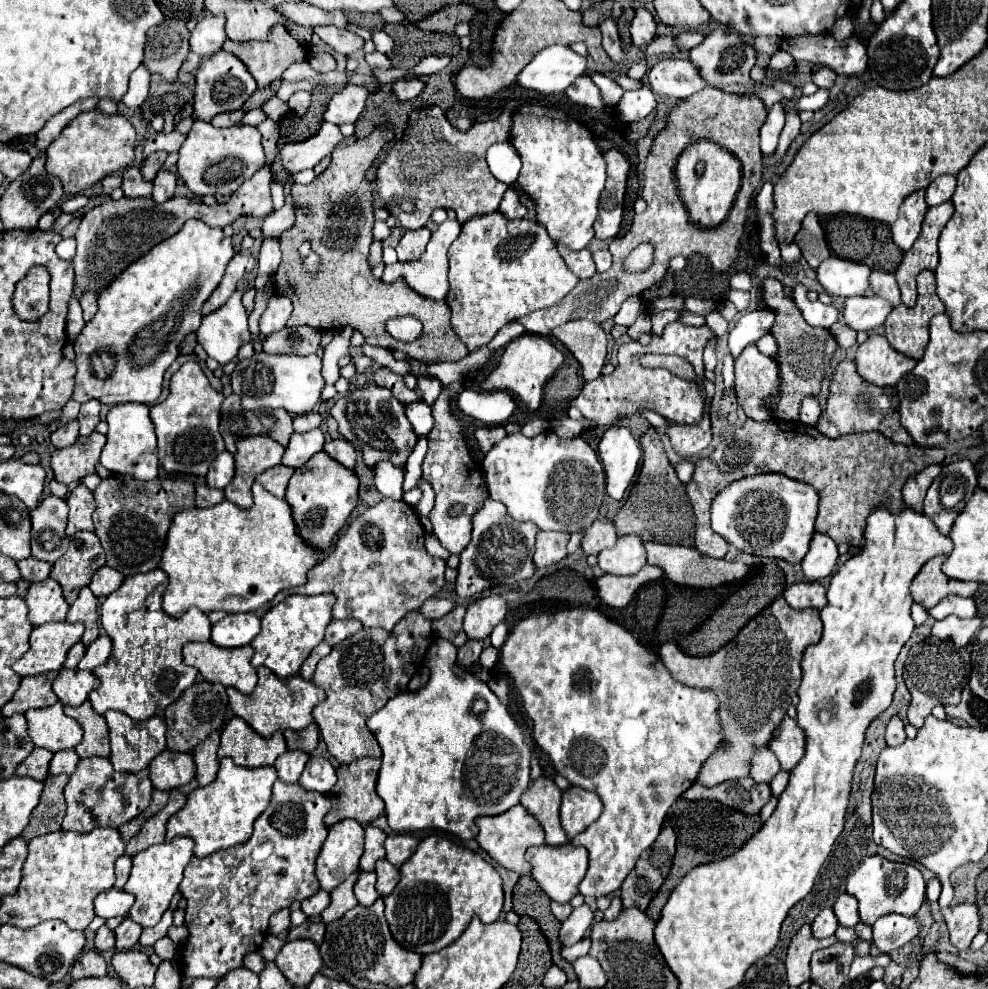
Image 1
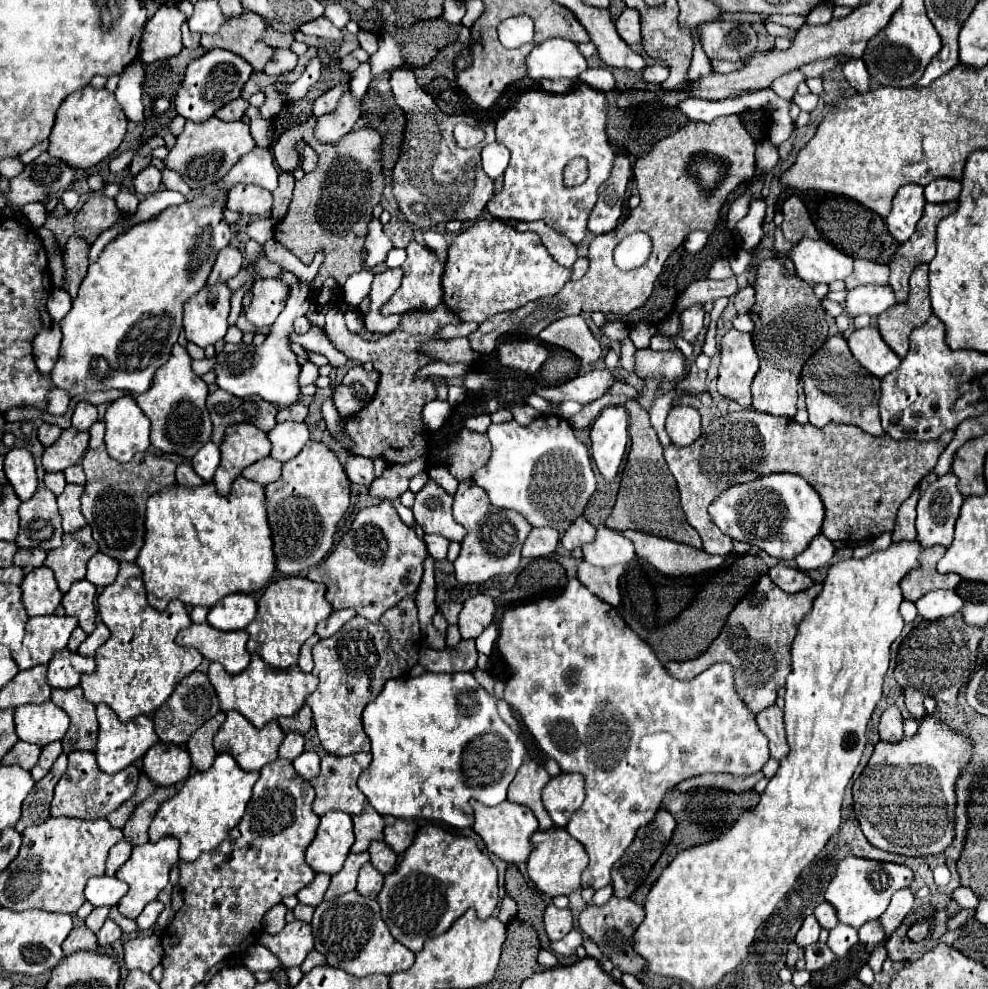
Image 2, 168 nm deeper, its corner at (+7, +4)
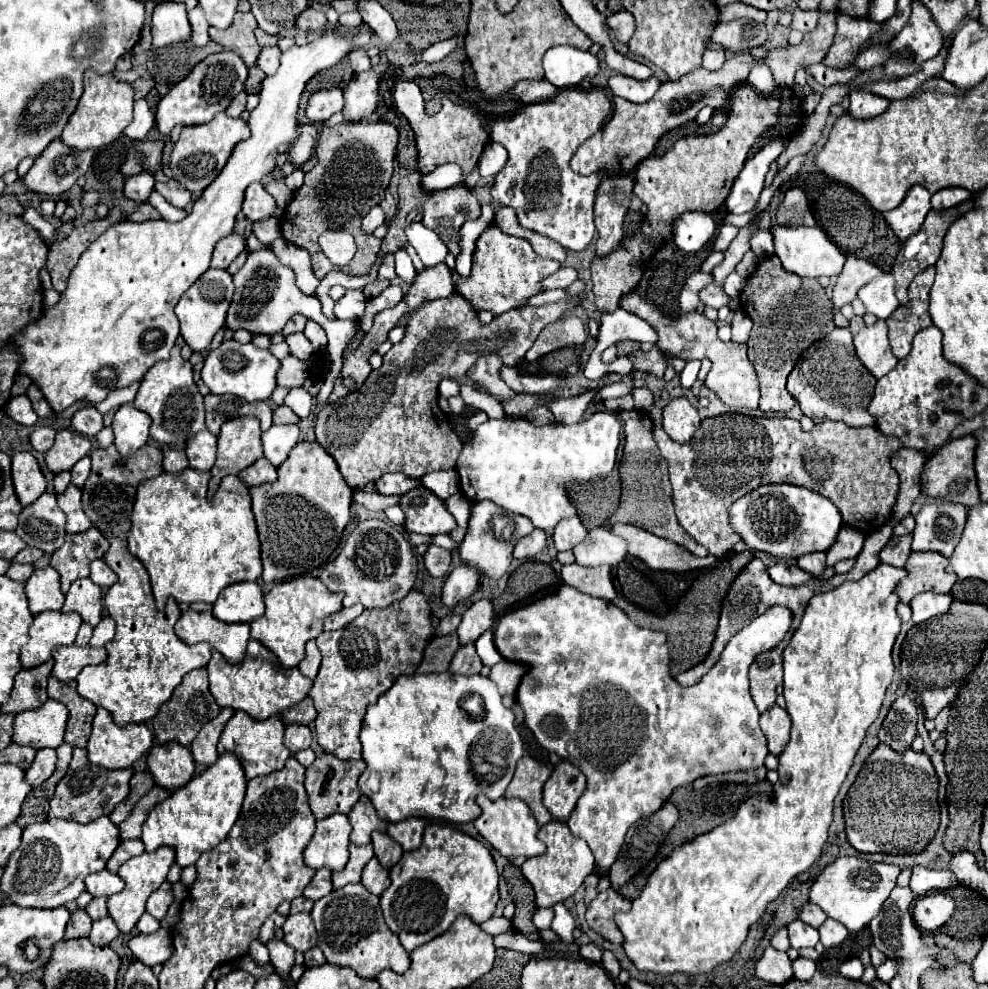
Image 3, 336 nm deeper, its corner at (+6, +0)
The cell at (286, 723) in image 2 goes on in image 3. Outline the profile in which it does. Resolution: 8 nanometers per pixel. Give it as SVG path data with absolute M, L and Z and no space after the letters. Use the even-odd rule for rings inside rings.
M307 696L303 698L301 702L293 704L291 708L287 708L281 718L285 724L311 724L315 720L315 706L313 706L313 700Z

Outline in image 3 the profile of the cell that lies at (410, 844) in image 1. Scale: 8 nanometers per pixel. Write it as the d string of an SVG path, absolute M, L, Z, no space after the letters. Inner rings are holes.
M407 818L407 820L401 820L401 822L395 822L395 824L389 824L387 828L387 834L397 840L405 852L409 850L415 850L419 848L421 844L421 838L423 838L423 830L425 830L425 818Z

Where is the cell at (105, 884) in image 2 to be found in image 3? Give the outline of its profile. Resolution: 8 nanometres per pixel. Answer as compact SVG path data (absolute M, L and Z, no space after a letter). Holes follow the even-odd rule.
M101 870L101 872L87 876L85 886L93 896L111 896L111 894L123 890L125 882L117 874L111 874L109 870Z

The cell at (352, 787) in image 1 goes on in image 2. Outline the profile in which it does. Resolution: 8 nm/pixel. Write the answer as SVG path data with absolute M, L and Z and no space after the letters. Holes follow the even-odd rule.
M362 752L362 754L350 754L350 756L332 756L332 754L326 754L322 758L322 770L320 770L320 776L314 778L310 784L314 786L316 790L316 800L312 804L312 810L322 816L330 810L340 810L340 812L346 812L350 816L356 816L358 812L362 812L364 804L366 804L366 796L362 794L362 790L358 788L358 776L368 768L372 756Z

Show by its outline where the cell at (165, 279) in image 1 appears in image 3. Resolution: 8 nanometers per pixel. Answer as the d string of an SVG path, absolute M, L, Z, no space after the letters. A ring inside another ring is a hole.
M361 22L349 34L341 34L339 26L327 26L325 32L317 40L305 46L293 46L285 50L281 54L279 70L271 76L265 76L261 82L259 106L249 114L249 120L247 120L251 128L251 136L247 140L241 140L233 148L227 160L227 166L199 196L199 200L193 204L193 210L187 214L187 218L179 222L125 220L107 228L87 248L87 252L83 252L83 256L79 258L79 262L69 274L67 288L61 292L59 302L53 308L45 310L43 316L37 318L33 324L27 324L19 334L13 336L13 340L9 340L9 344L15 344L13 348L19 350L19 354L23 356L19 364L19 374L25 374L31 378L31 382L43 392L45 400L55 412L63 412L79 400L97 404L105 400L111 390L125 388L131 382L141 380L155 362L165 360L169 356L169 350L173 348L179 336L179 320L173 308L183 296L183 292L209 268L215 244L223 236L233 232L235 216L241 210L245 188L251 182L257 182L265 174L269 174L275 168L277 156L289 152L291 144L297 140L299 136L297 110L299 110L299 98L307 80L313 78L323 68L331 68L339 64L353 48L363 48L371 44L373 36L375 36L373 28L365 22Z

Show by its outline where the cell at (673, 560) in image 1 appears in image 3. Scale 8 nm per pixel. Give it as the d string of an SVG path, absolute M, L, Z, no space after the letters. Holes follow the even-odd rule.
M613 524L611 526L611 532L621 536L625 542L627 542L627 548L629 548L629 554L631 556L637 556L641 558L649 568L653 570L671 570L671 572L689 572L689 570L695 570L695 568L705 568L705 566L711 566L715 562L715 556L705 556L705 558L699 558L699 556L693 556L691 552L687 552L683 546L679 544L673 544L665 538L659 538L643 528L635 528L633 524Z

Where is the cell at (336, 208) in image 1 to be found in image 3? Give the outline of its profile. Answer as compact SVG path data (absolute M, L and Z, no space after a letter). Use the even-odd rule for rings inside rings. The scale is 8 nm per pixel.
M355 122L321 130L315 144L315 156L319 162L305 174L305 184L295 192L291 204L281 216L283 238L311 254L313 272L317 276L321 276L323 262L323 250L317 238L325 230L345 230L355 238L357 252L347 266L339 268L341 272L361 276L367 272L367 268L373 266L375 256L381 250L381 240L363 234L361 220L373 206L383 200L393 174L397 140L399 132L389 122Z

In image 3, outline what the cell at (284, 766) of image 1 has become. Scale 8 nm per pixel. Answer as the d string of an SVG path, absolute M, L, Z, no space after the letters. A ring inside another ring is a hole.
M291 724L285 728L285 744L295 754L311 744L311 730L303 724Z

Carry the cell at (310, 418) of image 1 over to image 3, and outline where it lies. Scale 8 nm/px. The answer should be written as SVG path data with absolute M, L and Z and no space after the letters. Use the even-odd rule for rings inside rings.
M285 404L273 410L273 424L299 424L299 418Z

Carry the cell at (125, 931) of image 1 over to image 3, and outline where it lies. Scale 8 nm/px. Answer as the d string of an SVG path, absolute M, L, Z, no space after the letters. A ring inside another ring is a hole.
M105 916L105 918L99 918L93 922L93 928L91 928L91 942L93 944L99 944L99 946L109 946L111 940L115 940L119 934L115 922L111 920L111 916Z

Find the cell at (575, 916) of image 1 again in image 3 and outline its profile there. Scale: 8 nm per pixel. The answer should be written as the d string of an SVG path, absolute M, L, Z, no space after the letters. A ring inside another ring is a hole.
M535 908L531 912L531 922L535 928L549 928L553 920L553 908Z

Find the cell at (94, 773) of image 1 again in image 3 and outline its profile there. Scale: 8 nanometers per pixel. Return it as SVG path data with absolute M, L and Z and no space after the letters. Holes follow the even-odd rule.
M73 748L73 758L67 774L55 788L55 794L49 802L49 818L67 818L75 822L91 822L99 816L109 816L111 810L125 800L129 792L129 780L133 776L131 768L123 770L105 770L87 760L87 752L83 748Z

